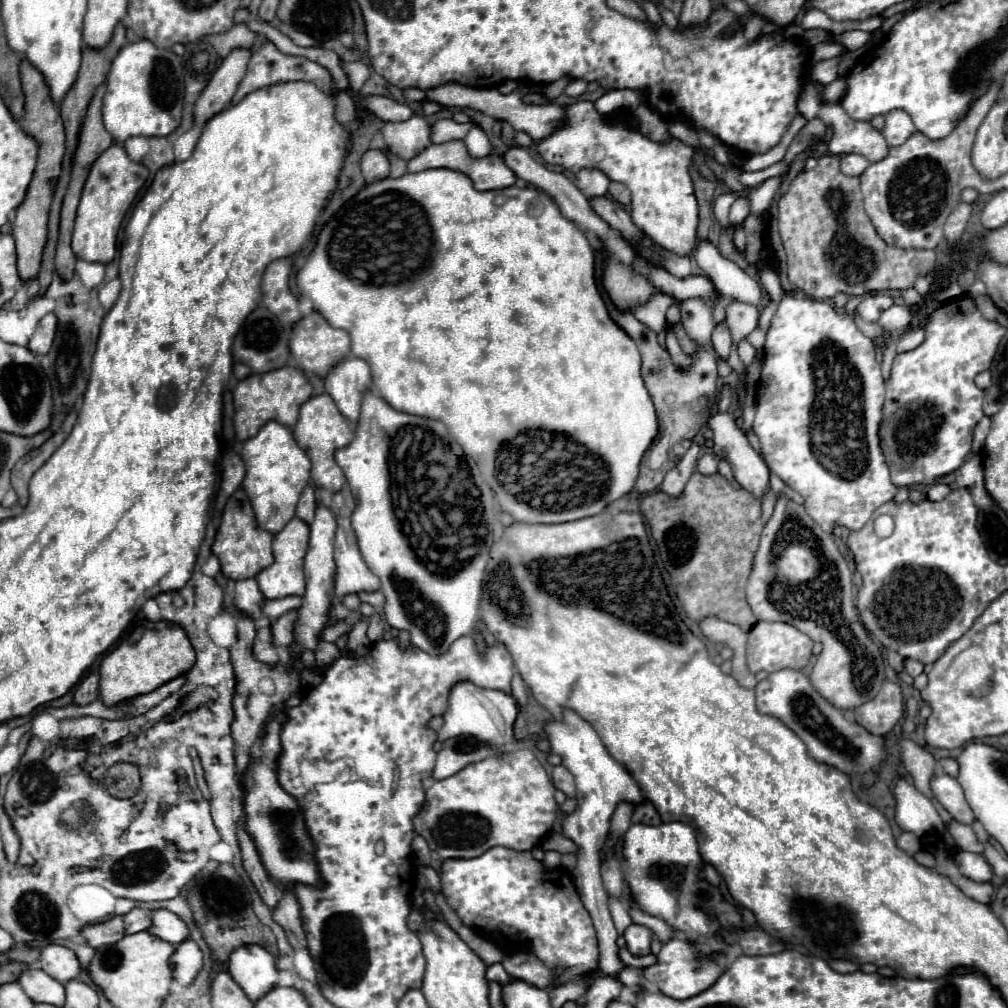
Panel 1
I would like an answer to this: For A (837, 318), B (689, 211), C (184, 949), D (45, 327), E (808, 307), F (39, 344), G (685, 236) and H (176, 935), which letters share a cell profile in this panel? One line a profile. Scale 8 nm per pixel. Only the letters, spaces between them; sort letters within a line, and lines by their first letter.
A E
B G
C
D F
H

